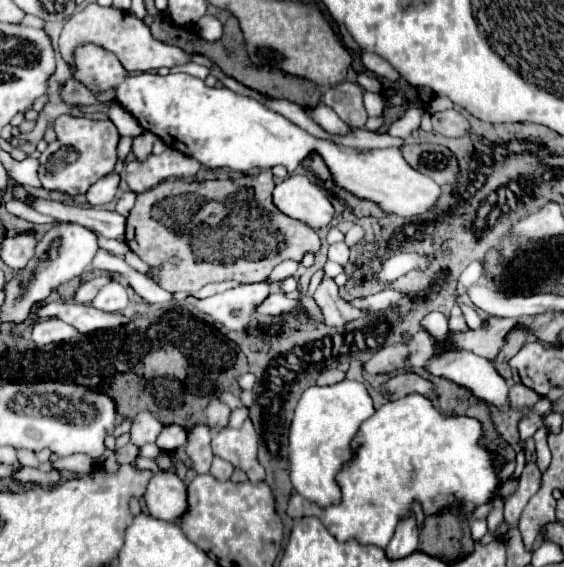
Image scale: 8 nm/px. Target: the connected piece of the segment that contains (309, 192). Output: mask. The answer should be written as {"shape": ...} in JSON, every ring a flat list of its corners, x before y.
{"shape":[[290,175,274,189,274,205,288,217,306,223,314,231,328,227,334,207,326,191,304,175]]}

